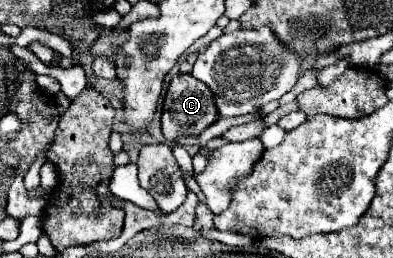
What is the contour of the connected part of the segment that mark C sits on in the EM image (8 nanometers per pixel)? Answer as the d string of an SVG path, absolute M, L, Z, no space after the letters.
M178 74L172 78L168 94L164 98L164 112L162 112L162 134L168 142L176 142L178 136L196 136L204 132L218 120L218 108L214 102L212 90L196 80L192 74Z

